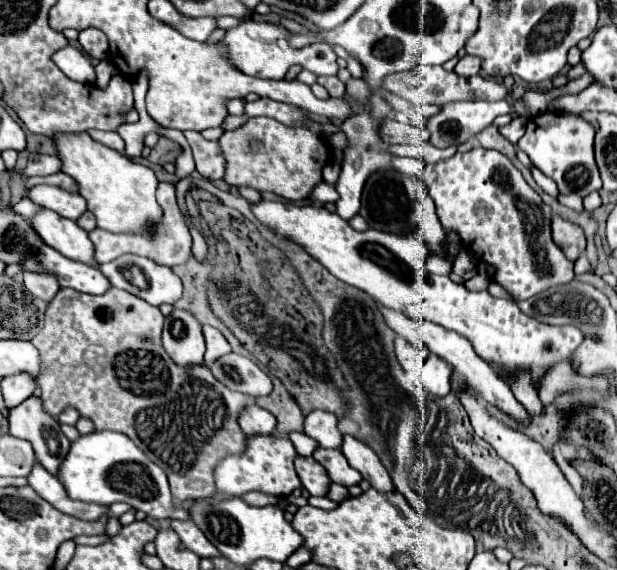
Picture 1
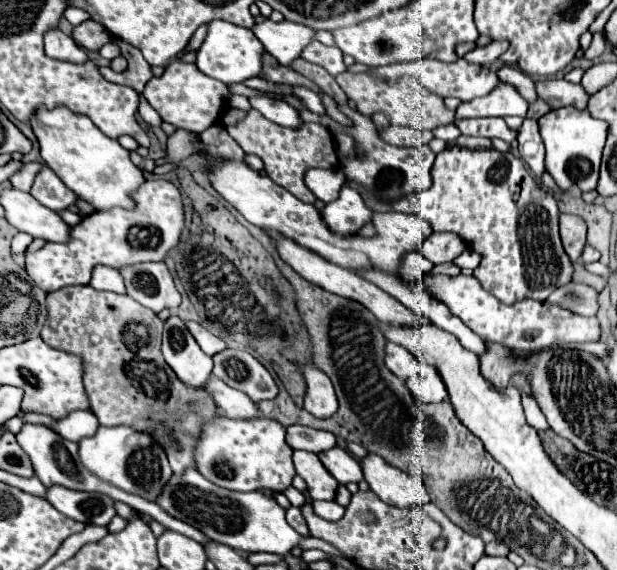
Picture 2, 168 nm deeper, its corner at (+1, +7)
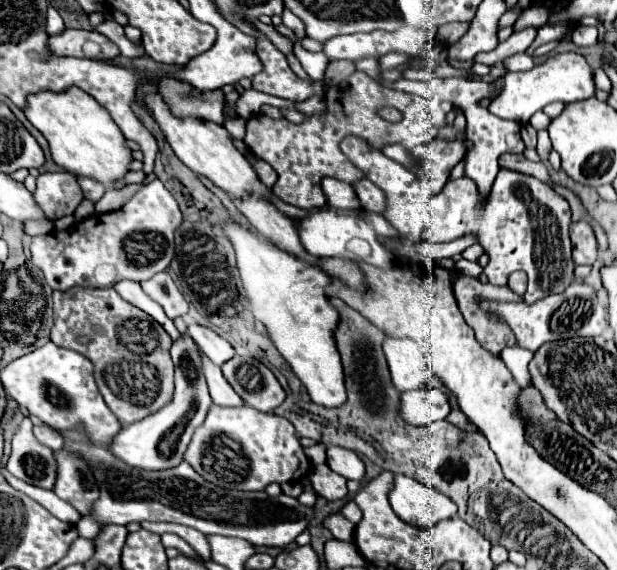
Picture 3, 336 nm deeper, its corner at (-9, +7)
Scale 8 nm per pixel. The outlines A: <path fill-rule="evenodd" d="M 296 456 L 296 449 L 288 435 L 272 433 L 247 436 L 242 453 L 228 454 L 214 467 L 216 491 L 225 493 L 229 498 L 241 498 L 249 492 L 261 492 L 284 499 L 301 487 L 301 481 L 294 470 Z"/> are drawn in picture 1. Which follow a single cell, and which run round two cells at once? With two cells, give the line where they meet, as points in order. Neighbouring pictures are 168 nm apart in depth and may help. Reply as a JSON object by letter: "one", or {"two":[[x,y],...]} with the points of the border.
{"A":"one"}

